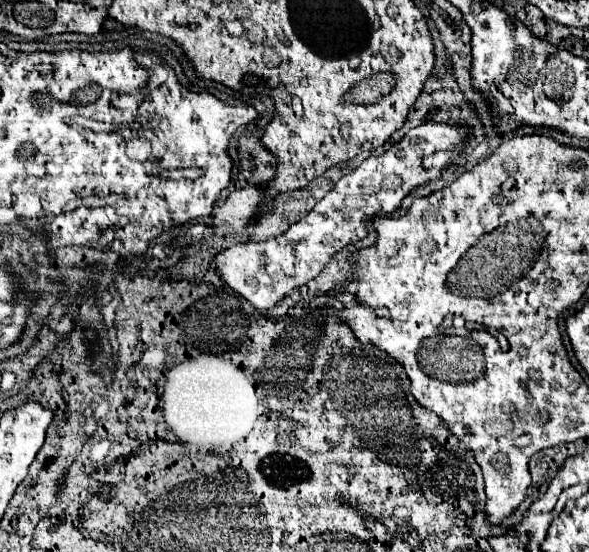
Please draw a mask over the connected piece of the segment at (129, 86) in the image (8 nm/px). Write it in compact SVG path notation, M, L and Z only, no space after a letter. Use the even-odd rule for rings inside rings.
M133 47L99 53L99 71L105 71L105 75L117 83L117 95L123 91L145 91L151 79L151 71L137 65Z

